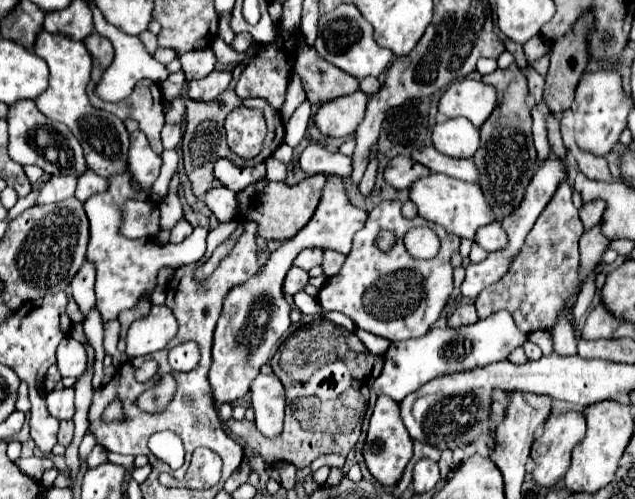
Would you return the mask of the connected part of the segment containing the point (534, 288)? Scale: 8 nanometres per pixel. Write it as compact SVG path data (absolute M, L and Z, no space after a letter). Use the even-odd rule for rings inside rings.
M563 179L535 227L529 231L523 251L515 257L507 275L479 293L475 305L479 319L507 309L523 333L549 331L557 325L567 299L579 289L579 237L583 233L583 223L571 201L571 191L569 179Z

